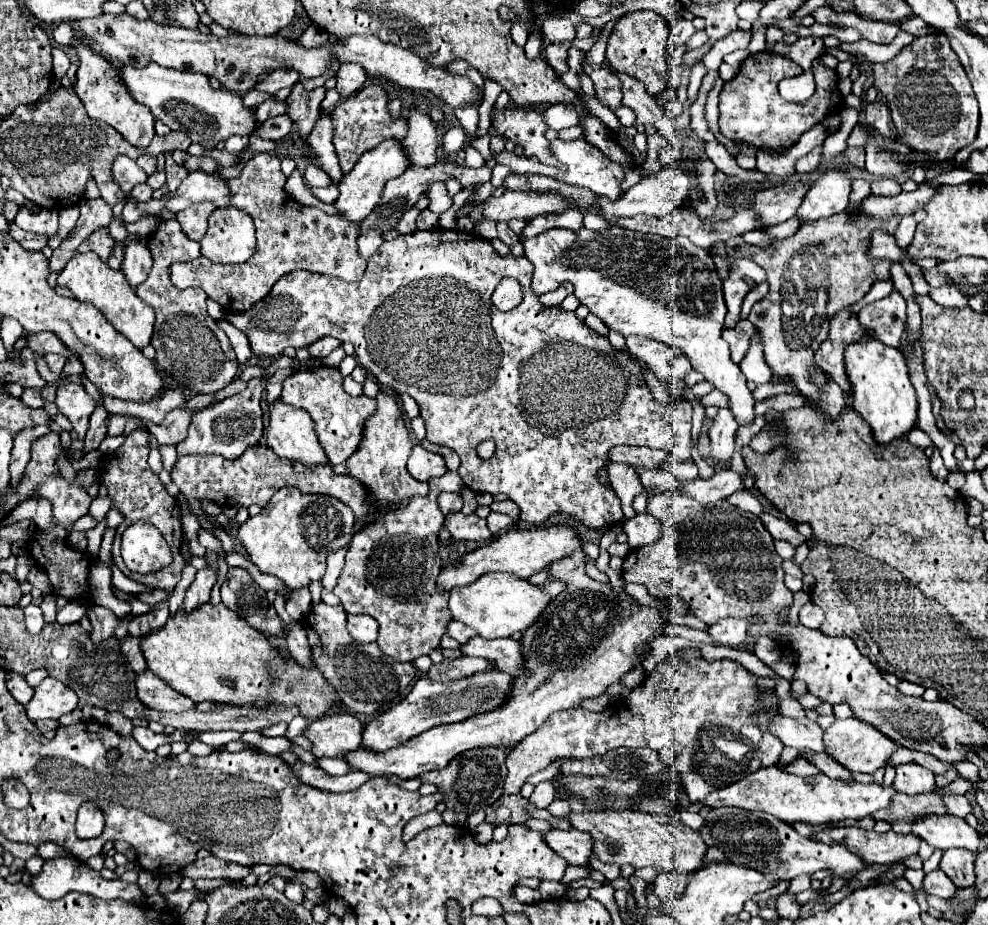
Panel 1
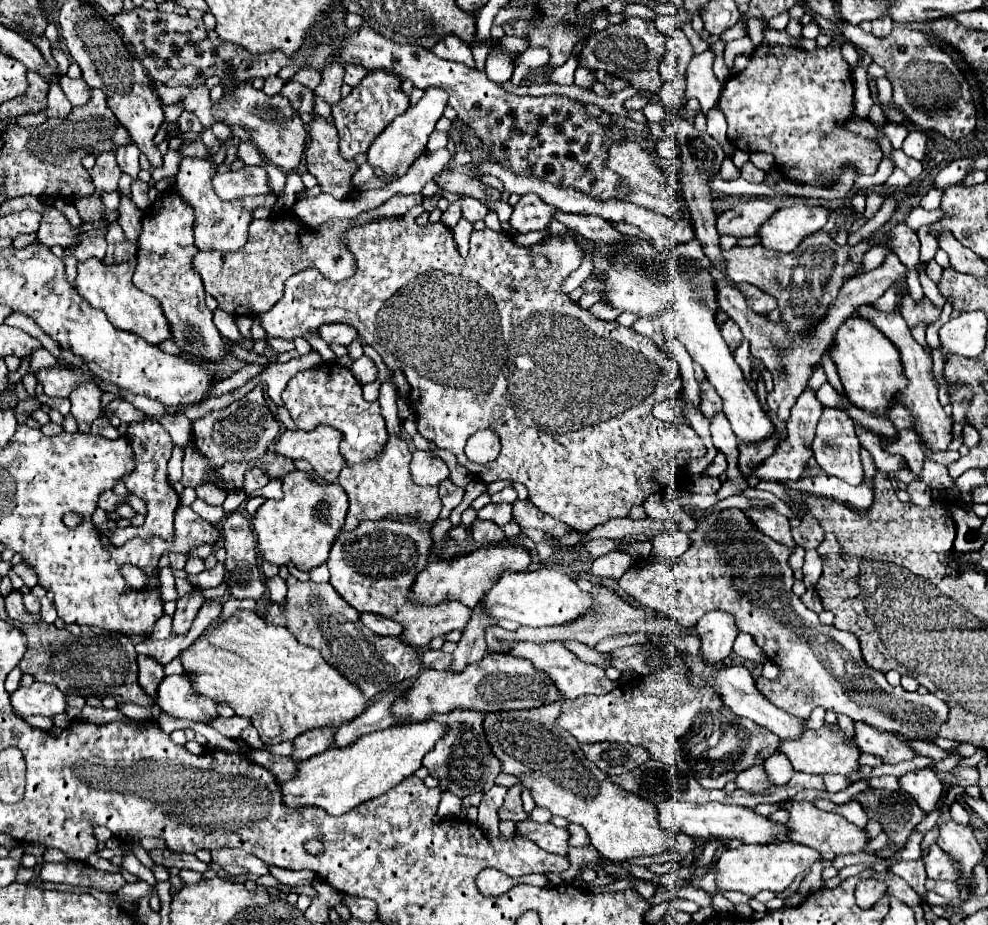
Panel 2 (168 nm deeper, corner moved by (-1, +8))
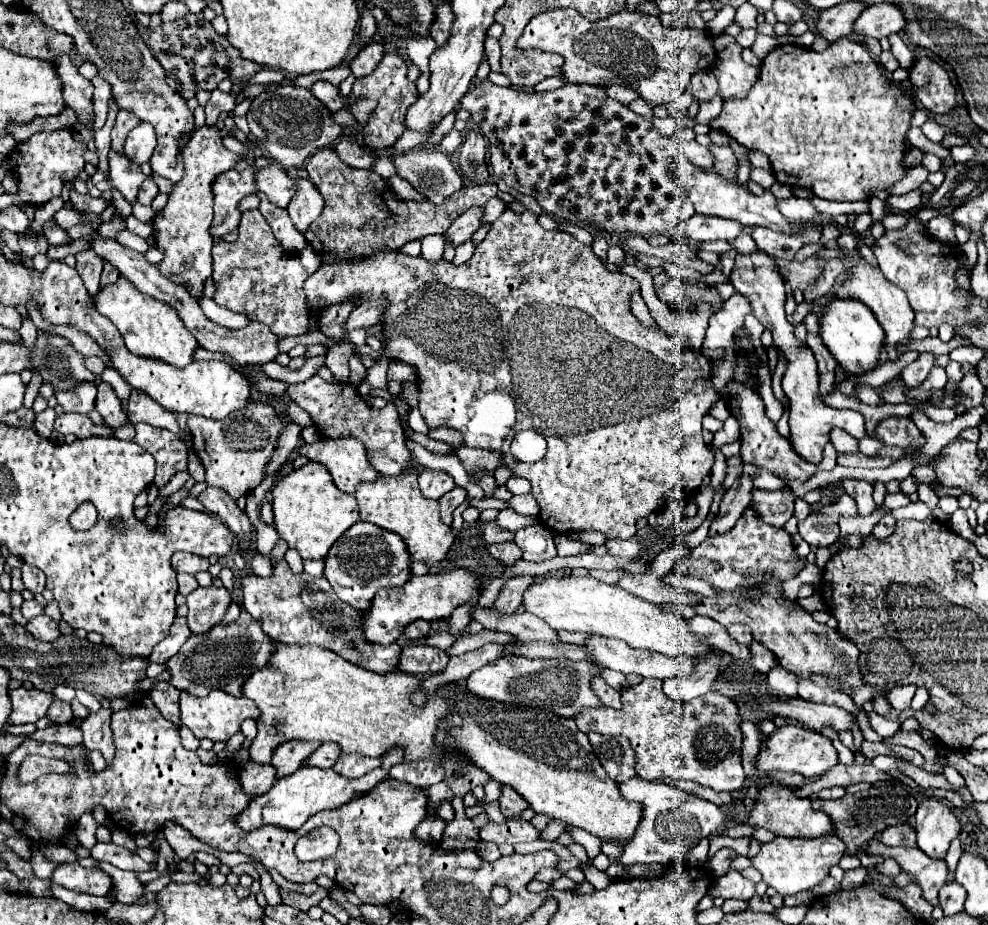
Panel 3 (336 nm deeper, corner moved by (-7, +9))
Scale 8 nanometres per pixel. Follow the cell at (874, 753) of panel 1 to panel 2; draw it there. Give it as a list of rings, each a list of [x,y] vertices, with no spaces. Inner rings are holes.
[[[822,725],[816,731],[806,731],[796,741],[782,741],[778,751],[788,755],[790,763],[796,771],[814,773],[814,775],[840,773],[840,775],[846,775],[846,777],[850,773],[858,773],[860,755],[862,755],[862,751],[858,751],[858,747],[854,747],[854,737],[846,739],[846,733],[840,727],[830,727],[830,725]]]

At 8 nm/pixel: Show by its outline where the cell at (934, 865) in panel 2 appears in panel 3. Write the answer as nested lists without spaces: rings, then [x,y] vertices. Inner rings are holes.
[[[876,840],[868,842],[868,854],[894,858],[901,870],[914,880],[914,884],[922,888],[922,898],[932,906],[939,905],[939,889],[947,881],[946,862],[926,856],[920,848],[888,848]]]

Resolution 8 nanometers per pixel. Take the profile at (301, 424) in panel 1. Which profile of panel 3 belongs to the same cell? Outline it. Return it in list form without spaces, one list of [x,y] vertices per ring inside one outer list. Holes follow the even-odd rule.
[[[324,438],[314,444],[304,444],[298,452],[324,464],[332,474],[334,484],[346,494],[354,494],[358,484],[374,482],[378,478],[378,472],[368,462],[362,442],[356,438]]]

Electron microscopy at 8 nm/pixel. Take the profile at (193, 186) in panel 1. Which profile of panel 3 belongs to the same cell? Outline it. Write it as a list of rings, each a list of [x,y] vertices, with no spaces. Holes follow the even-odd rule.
[[[272,162],[268,168],[262,168],[256,174],[256,184],[258,190],[266,194],[266,198],[280,208],[286,208],[292,196],[296,194],[296,182],[290,180],[284,168],[280,168],[276,162]]]

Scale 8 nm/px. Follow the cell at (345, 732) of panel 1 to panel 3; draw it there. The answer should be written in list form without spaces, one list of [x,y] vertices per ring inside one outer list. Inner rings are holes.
[[[288,740],[280,744],[272,752],[272,766],[276,768],[276,778],[284,778],[300,768],[304,758],[312,754],[312,750],[318,748],[318,742],[300,742],[300,740]]]

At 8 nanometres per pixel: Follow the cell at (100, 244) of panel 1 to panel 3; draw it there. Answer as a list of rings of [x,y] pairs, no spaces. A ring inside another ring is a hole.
[[[84,250],[76,254],[76,270],[84,280],[84,286],[90,296],[98,292],[98,282],[100,282],[100,272],[102,272],[104,260],[94,252],[94,250]]]

